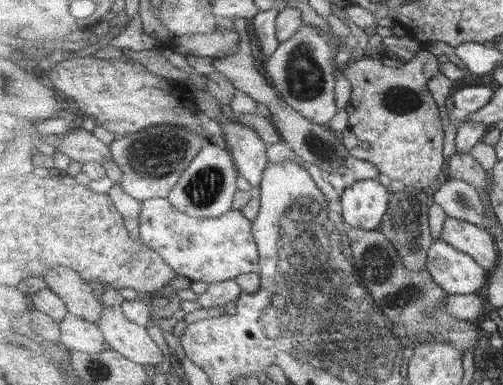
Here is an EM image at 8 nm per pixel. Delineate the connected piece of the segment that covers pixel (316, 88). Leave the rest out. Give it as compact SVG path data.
M303 22L301 29L279 48L267 62L267 73L273 81L280 98L292 108L301 112L307 119L328 126L333 117L338 114L336 104L336 76L333 50L327 35L321 34L319 27Z

